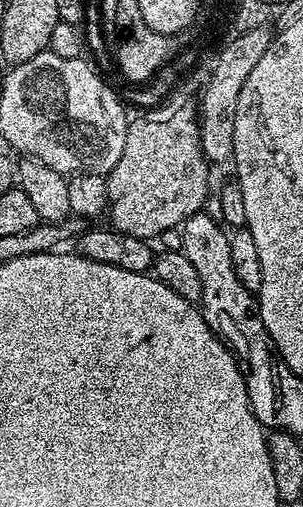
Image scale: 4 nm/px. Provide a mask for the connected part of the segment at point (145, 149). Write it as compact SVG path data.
M173 120L171 124L145 124L139 122L131 126L132 132L123 142L123 154L119 162L107 173L105 185L109 195L107 220L113 231L134 236L140 240L152 241L165 230L180 229L187 218L206 207L205 199L209 196L210 161L206 160L201 145L201 121Z

